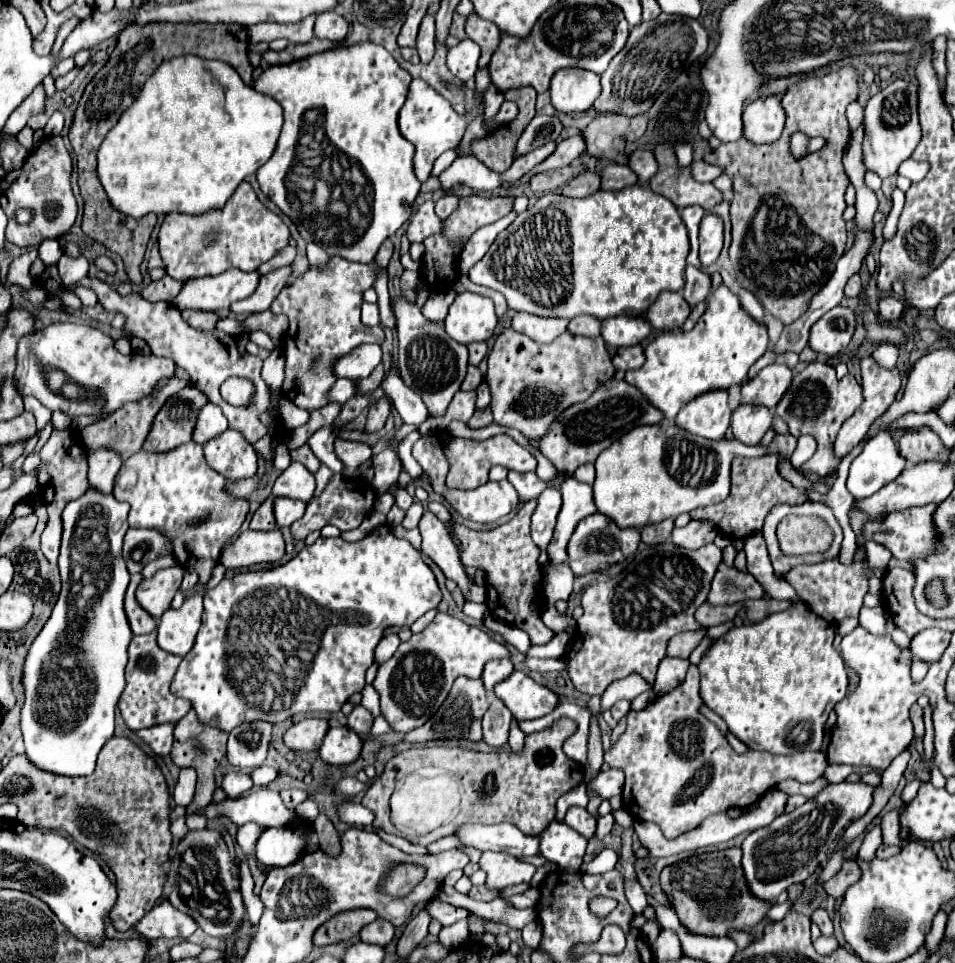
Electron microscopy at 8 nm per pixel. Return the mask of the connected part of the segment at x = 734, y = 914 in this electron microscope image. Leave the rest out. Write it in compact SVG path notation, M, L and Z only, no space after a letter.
M740 847L700 853L662 869L660 887L666 893L680 923L690 933L706 937L726 937L730 931L748 931L762 919L766 919L766 913L774 903L762 901L752 895L744 879L740 853Z

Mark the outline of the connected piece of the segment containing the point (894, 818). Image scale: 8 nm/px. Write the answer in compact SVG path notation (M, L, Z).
M896 809L884 813L884 817L882 817L882 835L884 835L884 843L886 845L898 845L898 847L904 845L898 839L898 831L900 831L898 823L900 823L900 819L898 819L898 811Z

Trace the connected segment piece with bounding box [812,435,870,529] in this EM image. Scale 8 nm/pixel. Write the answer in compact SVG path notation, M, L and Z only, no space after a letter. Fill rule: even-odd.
M866 435L866 437L864 437L864 439L862 439L862 441L860 441L860 443L858 443L858 445L856 445L848 455L842 457L842 463L840 463L840 467L838 467L838 477L836 477L836 481L832 483L830 493L828 493L828 495L814 493L814 497L812 497L812 501L820 501L820 503L832 507L832 511L834 511L836 519L840 521L842 529L848 529L848 527L850 527L850 525L848 525L848 511L852 509L852 503L854 503L850 491L846 489L848 467L850 467L850 463L852 463L860 453L862 453L862 447L866 445L868 437L870 437L870 435Z

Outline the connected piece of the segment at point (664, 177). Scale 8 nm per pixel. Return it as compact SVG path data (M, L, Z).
M656 143L652 149L658 161L658 173L650 179L650 189L668 197L678 209L700 205L710 211L722 201L722 193L712 183L698 183L692 179L690 165L680 167L670 145Z

